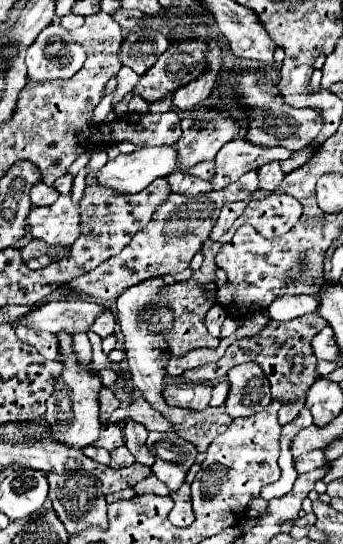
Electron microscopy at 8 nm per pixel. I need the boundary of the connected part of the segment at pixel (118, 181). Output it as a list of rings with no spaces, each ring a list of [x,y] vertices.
[[[144,147],[144,149],[136,149],[130,155],[118,155],[116,159],[108,161],[100,171],[98,171],[98,181],[100,185],[112,187],[118,193],[138,193],[142,189],[146,189],[154,179],[158,177],[166,177],[170,173],[174,173],[178,169],[180,161],[178,161],[178,153],[174,147]]]

